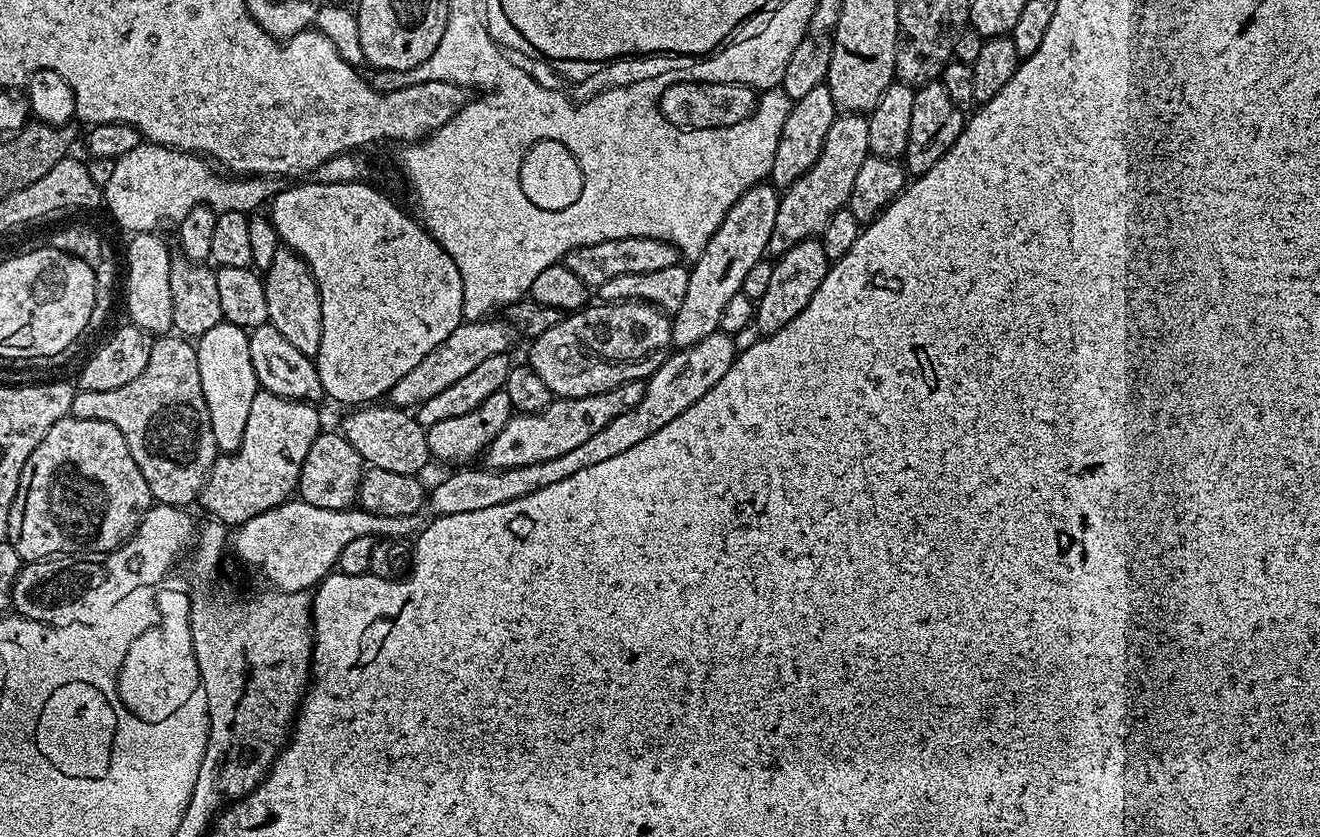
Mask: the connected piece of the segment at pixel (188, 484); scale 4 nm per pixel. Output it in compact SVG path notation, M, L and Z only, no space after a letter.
M164 334L152 340L150 362L146 362L146 370L142 370L134 382L126 382L126 386L118 386L118 390L77 391L72 398L70 416L74 420L105 420L113 424L126 438L126 446L150 486L153 501L188 506L191 500L193 503L197 499L218 449L210 426L210 410L202 394L196 345L191 339L183 340L176 335Z

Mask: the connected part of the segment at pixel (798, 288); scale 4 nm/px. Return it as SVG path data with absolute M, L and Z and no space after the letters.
M816 238L803 240L798 246L794 246L789 252L779 257L772 265L770 286L755 305L754 327L757 333L772 336L778 330L782 330L786 322L793 320L808 305L810 298L814 298L814 290L822 286L829 267L830 261L826 258L819 239Z

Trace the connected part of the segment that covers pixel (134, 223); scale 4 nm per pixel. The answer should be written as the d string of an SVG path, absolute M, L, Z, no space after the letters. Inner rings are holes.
M142 142L134 150L130 150L115 161L110 180L102 187L102 200L108 204L108 212L116 219L120 228L125 228L128 234L150 232L159 229L160 220L170 219L173 222L183 220L193 206L207 201L214 192L214 181L204 166L199 155L180 151L162 144Z

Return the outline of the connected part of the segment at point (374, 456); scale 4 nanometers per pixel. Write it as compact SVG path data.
M360 406L344 420L342 435L356 448L361 461L365 465L394 470L394 474L416 476L430 461L428 450L428 434L425 428L416 420L415 415L405 409L395 406L376 408L380 406Z

